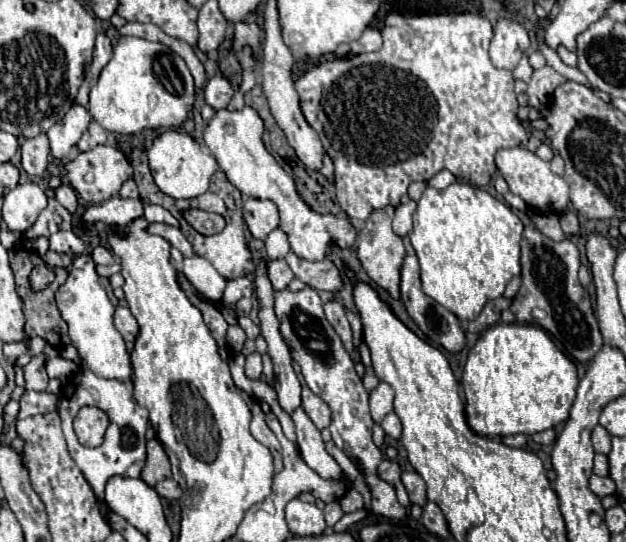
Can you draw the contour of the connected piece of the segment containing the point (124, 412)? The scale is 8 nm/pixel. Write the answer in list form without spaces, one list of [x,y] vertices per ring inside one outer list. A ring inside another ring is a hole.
[[[82,368],[80,372],[76,372],[64,386],[62,394],[60,394],[60,404],[58,404],[58,412],[62,418],[62,430],[64,430],[64,438],[68,442],[68,450],[70,456],[76,460],[78,468],[82,470],[84,478],[90,482],[96,498],[102,502],[104,500],[104,486],[106,480],[114,474],[122,474],[122,476],[130,476],[130,478],[138,478],[144,462],[146,462],[146,428],[148,428],[148,410],[142,408],[136,398],[134,398],[134,386],[132,382],[120,382],[120,380],[106,380],[96,376],[94,372]],[[84,406],[94,406],[100,408],[110,424],[106,428],[104,434],[104,442],[98,448],[86,448],[78,442],[74,430],[72,430],[72,420],[76,416],[76,412]]]

